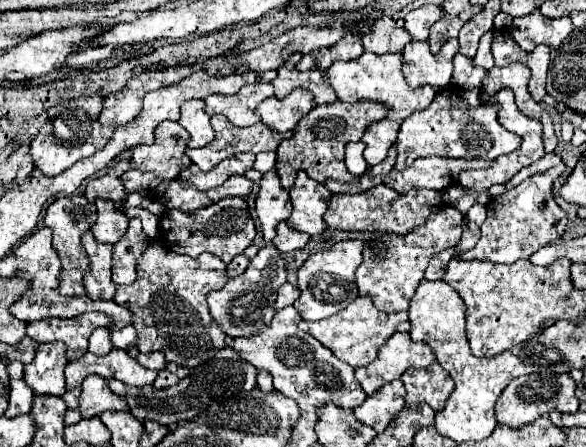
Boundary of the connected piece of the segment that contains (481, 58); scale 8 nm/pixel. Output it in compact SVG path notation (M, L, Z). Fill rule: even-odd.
M487 31L481 41L479 41L479 49L475 55L475 65L481 65L485 69L491 69L493 63L493 55L491 55L491 41L493 41L493 31Z

